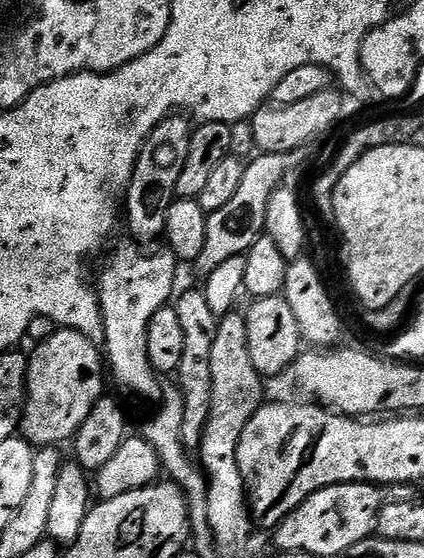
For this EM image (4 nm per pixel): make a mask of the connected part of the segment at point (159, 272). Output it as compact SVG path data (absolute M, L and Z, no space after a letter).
M126 240L104 259L99 269L99 281L97 277L99 306L103 316L101 349L110 378L112 375L121 388L139 389L141 396L155 397L159 393L160 378L149 363L149 319L153 319L159 309L168 308L176 292L177 258L170 251L151 253L155 251L136 245L134 240Z

